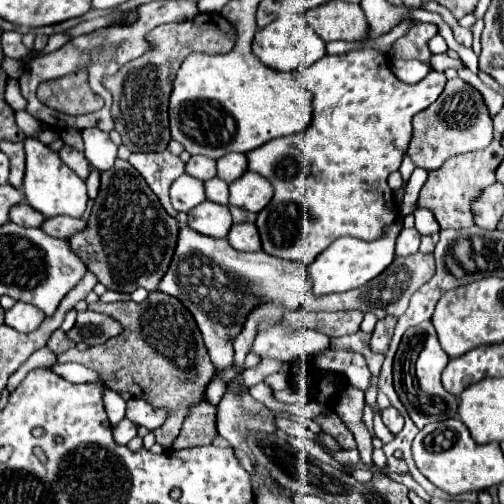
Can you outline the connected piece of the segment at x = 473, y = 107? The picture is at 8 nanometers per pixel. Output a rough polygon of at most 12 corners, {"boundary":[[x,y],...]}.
{"boundary":[[448,80],[418,112],[408,156],[424,170],[486,148],[478,90]]}

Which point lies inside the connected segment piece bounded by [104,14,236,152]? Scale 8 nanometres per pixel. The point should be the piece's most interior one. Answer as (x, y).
(141, 88)

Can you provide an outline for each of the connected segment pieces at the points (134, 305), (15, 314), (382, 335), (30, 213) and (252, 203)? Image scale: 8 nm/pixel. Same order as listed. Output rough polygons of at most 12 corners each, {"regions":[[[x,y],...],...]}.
{"regions":[[[178,298],[90,306],[122,324],[58,362],[106,376],[116,392],[166,406],[170,448],[212,362]],[[26,302],[6,310],[6,324],[18,332],[34,332],[44,312]],[[396,316],[376,322],[370,346],[374,352],[388,350]],[[26,202],[10,208],[10,220],[18,226],[40,226],[44,216]],[[246,172],[230,184],[230,206],[260,212],[272,184]]]}

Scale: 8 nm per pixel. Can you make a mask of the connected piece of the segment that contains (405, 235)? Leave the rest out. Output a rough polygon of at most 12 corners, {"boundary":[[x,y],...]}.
{"boundary":[[404,228],[396,238],[396,254],[410,256],[418,252],[420,232]]}

